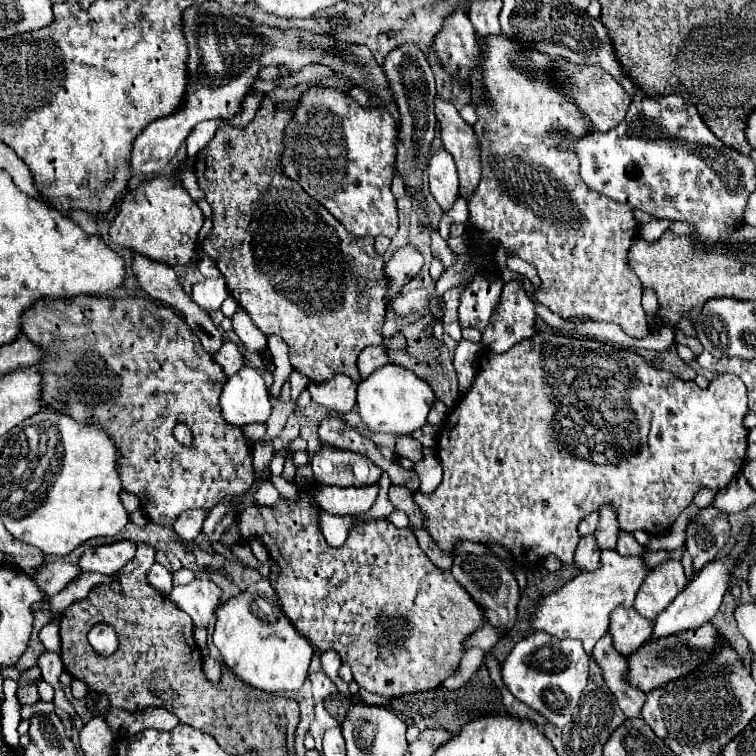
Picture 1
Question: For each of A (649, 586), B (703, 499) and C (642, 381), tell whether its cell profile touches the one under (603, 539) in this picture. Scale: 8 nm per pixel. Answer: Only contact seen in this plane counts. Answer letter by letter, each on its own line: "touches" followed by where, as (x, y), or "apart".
A: apart
B: apart
C: touches (614, 514)

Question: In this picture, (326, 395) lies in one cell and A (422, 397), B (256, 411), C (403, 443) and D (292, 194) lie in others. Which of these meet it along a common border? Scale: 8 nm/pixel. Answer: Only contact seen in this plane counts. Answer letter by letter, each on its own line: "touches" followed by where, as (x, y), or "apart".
A: touches (355, 394)
B: apart
C: apart
D: touches (334, 376)

